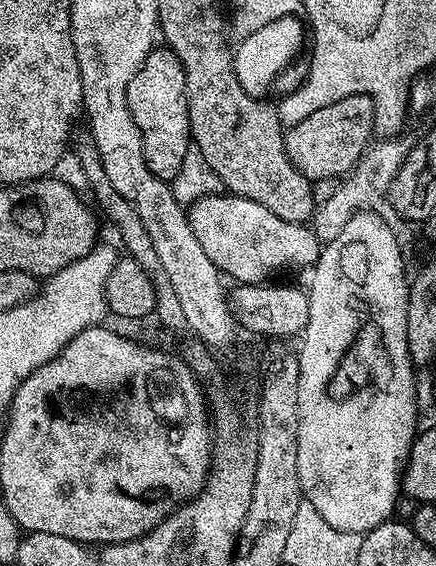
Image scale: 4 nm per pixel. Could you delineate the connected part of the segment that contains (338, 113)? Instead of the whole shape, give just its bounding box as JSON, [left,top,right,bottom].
[284,93,375,182]

